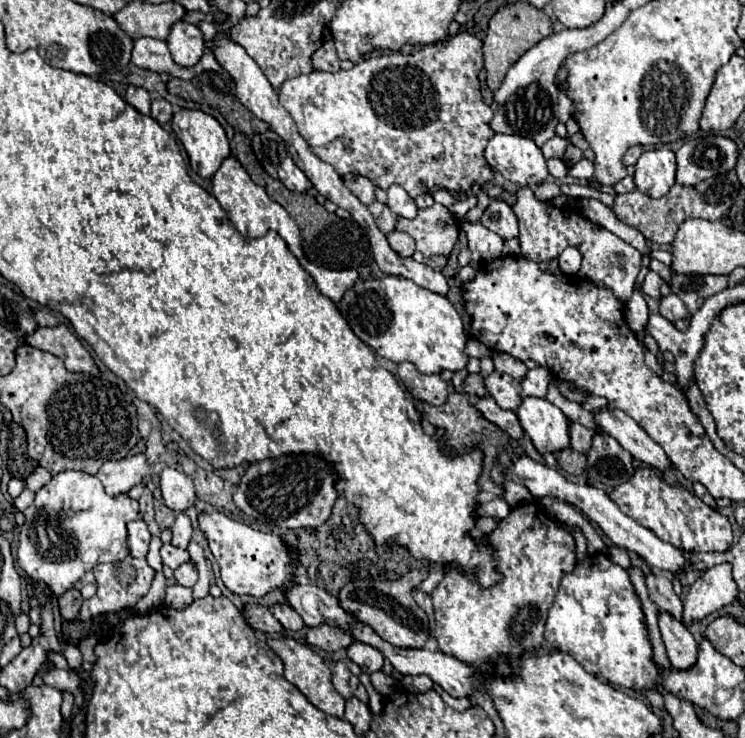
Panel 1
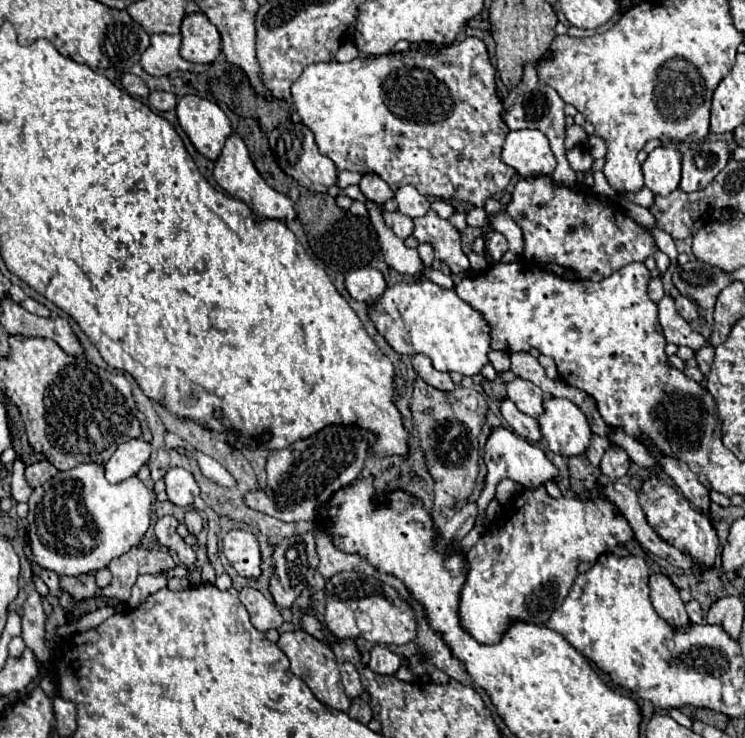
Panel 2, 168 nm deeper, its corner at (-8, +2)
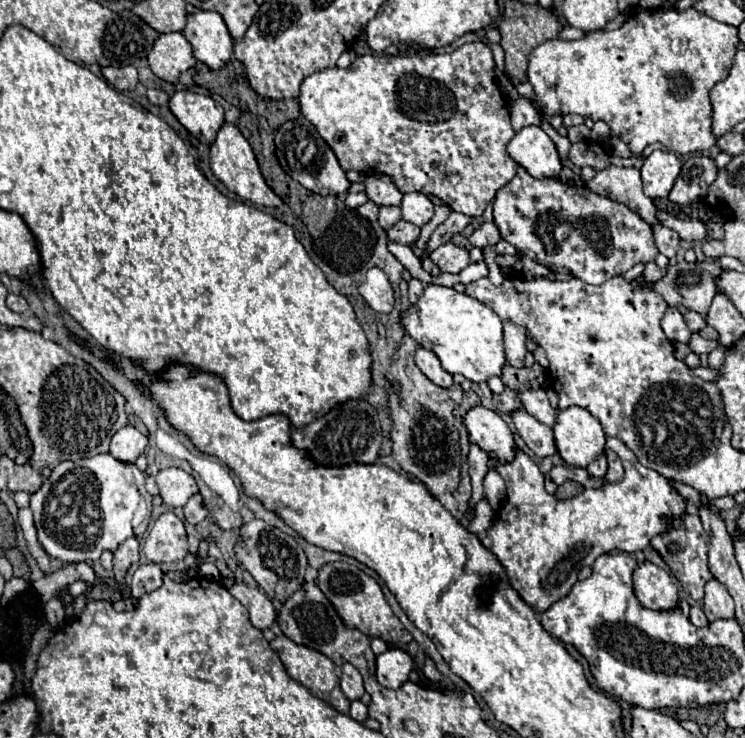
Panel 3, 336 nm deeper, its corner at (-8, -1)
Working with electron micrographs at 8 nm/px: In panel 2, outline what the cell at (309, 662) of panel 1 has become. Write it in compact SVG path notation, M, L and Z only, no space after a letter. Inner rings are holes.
M292 631L292 633L282 633L276 645L278 645L278 647L284 651L284 655L288 657L288 661L290 661L290 671L292 671L296 677L300 677L300 679L310 687L310 691L316 695L318 701L322 701L324 705L328 705L328 707L332 707L332 709L348 711L350 699L348 699L348 695L344 693L344 687L338 685L340 673L338 673L336 657L334 657L332 649L330 649L326 643L314 639L312 635L308 635L308 633L304 633L304 631Z

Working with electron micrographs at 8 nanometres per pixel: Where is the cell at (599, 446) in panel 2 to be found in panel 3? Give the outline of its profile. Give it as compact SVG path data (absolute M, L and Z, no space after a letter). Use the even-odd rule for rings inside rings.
M602 454L600 458L596 458L588 468L588 474L590 476L596 476L596 478L604 478L606 476L606 470L608 470L608 466L606 466L606 456Z

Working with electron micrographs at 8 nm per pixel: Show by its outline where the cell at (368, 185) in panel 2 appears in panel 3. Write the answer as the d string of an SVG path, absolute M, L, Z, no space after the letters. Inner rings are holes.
M370 174L364 178L366 194L372 202L378 206L400 206L402 202L402 192L396 188L390 176L386 174Z

